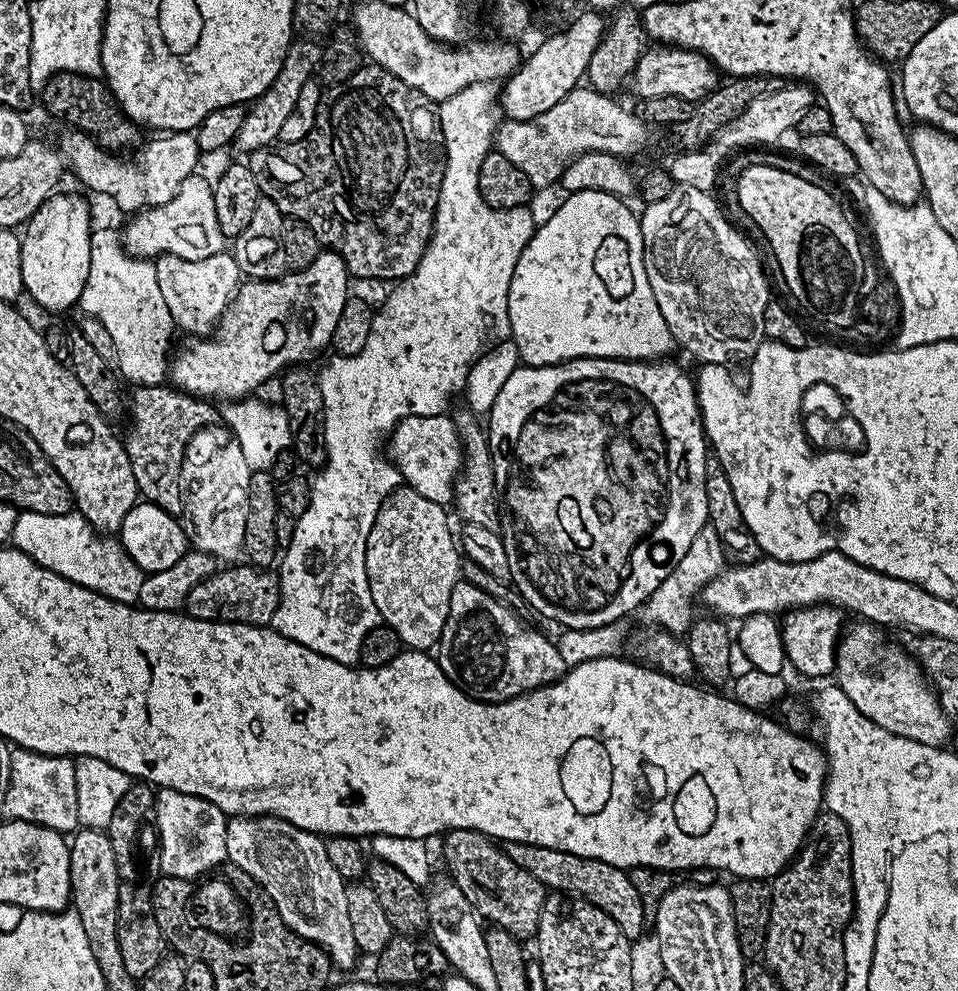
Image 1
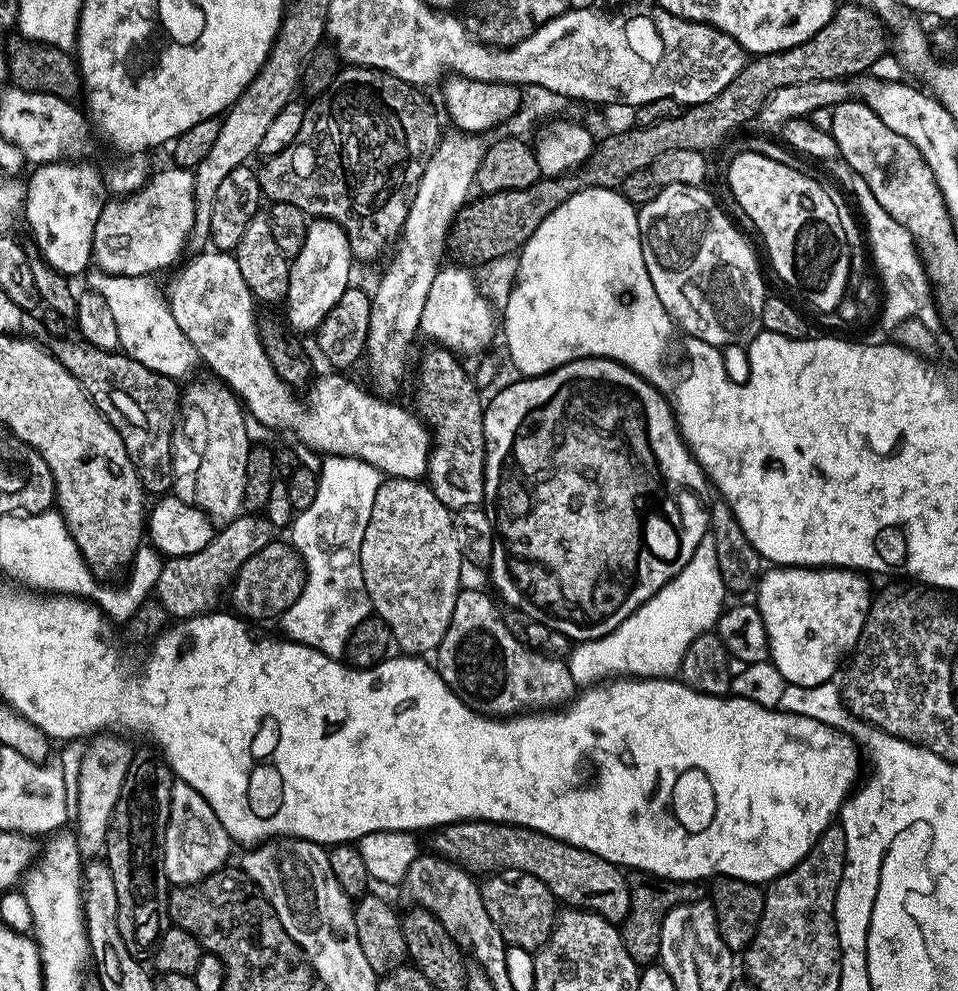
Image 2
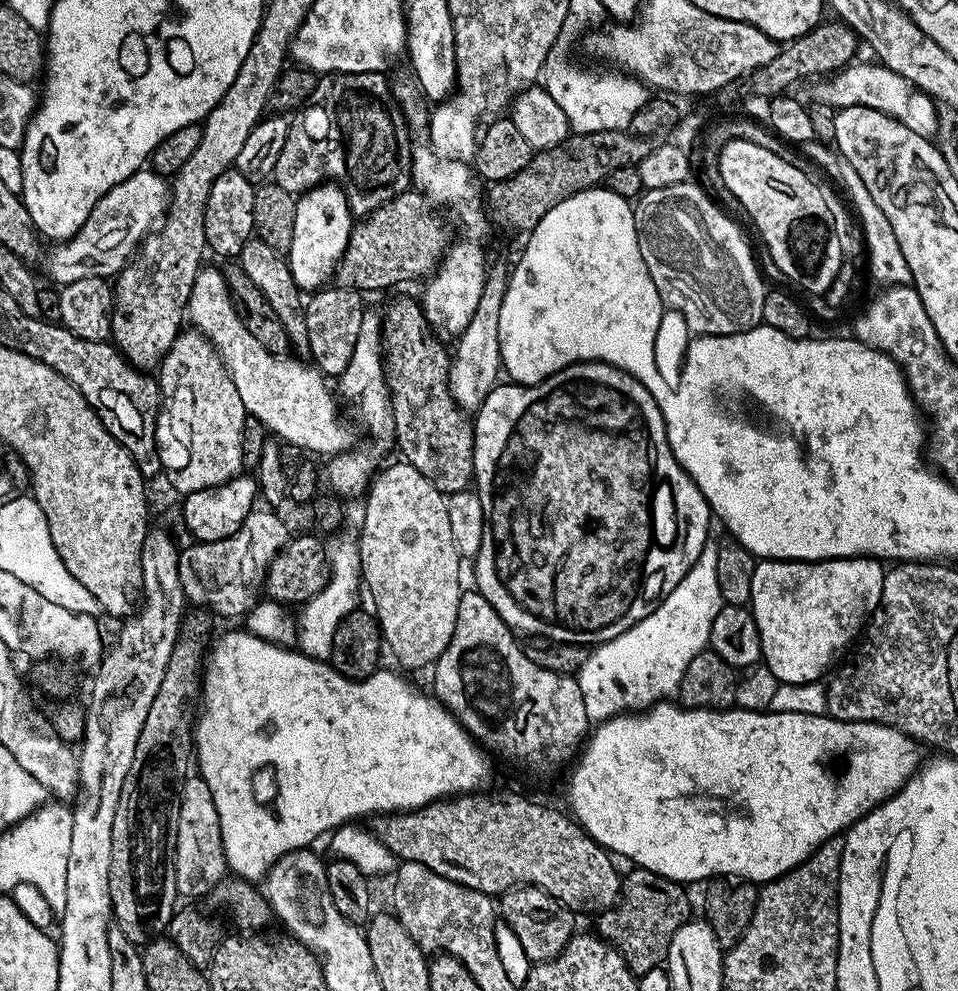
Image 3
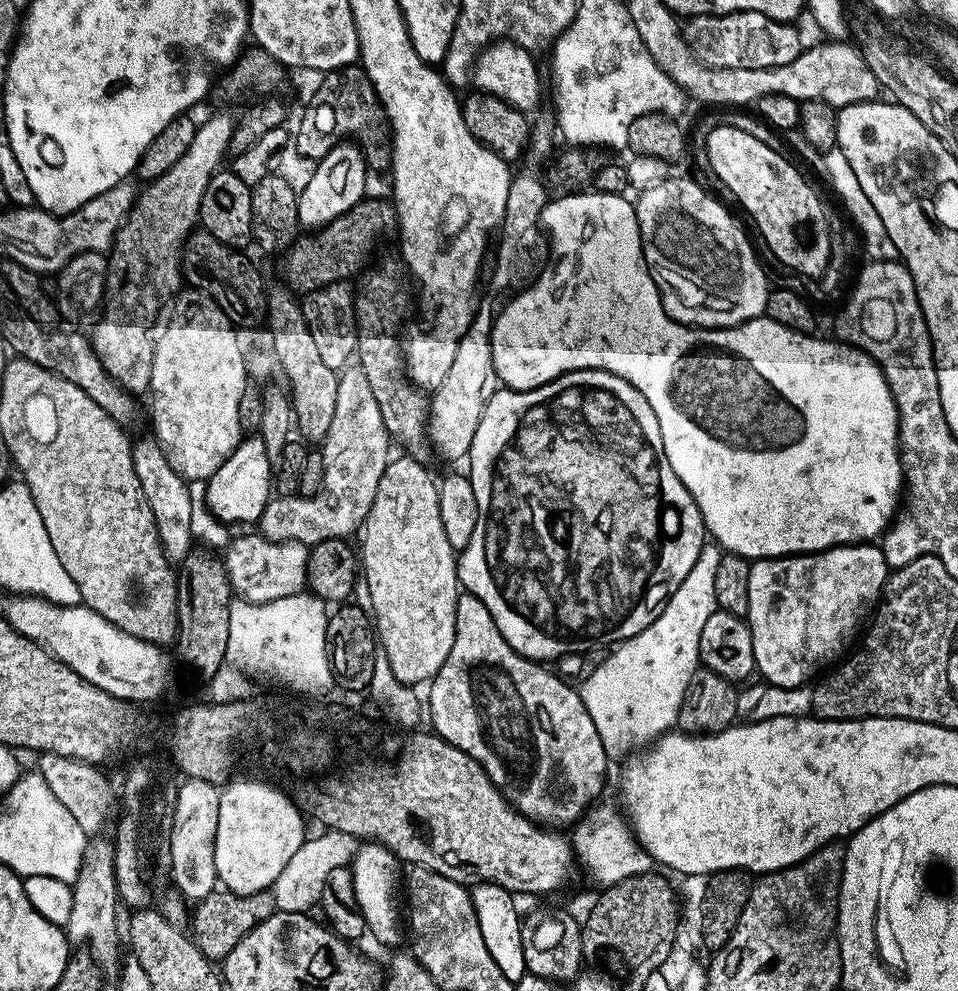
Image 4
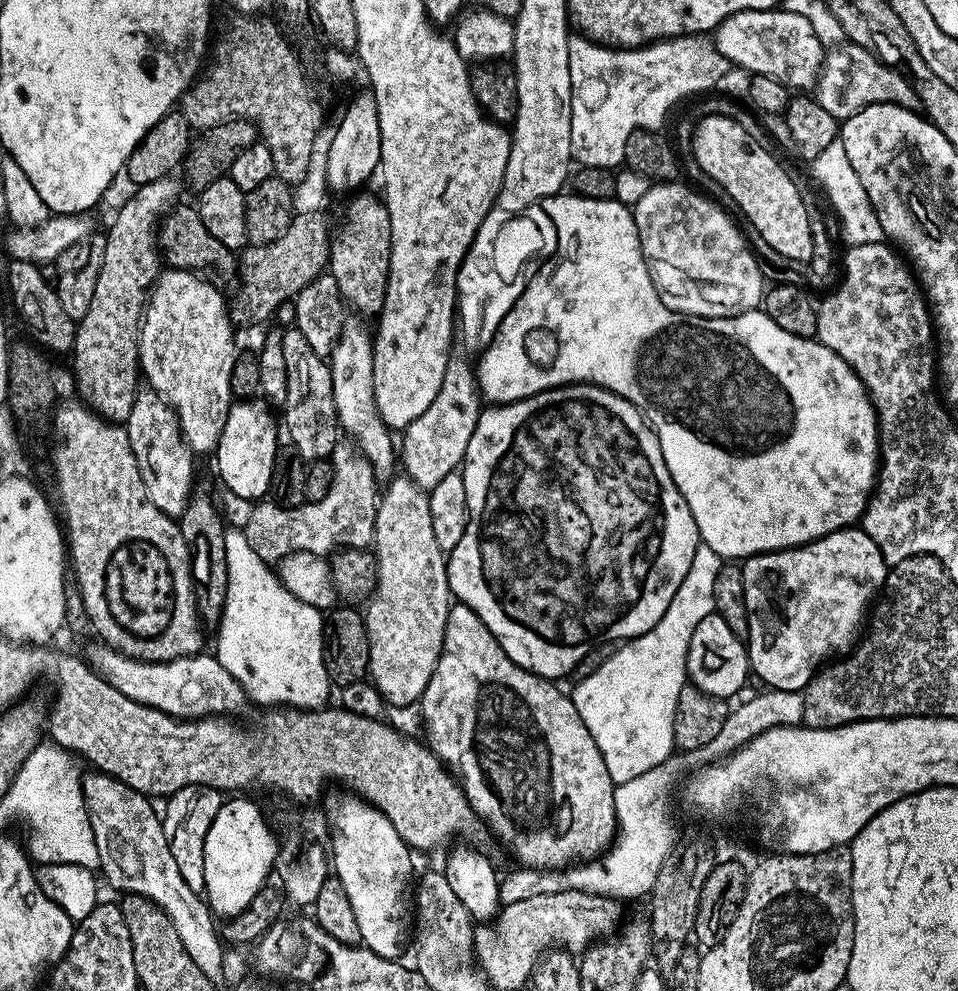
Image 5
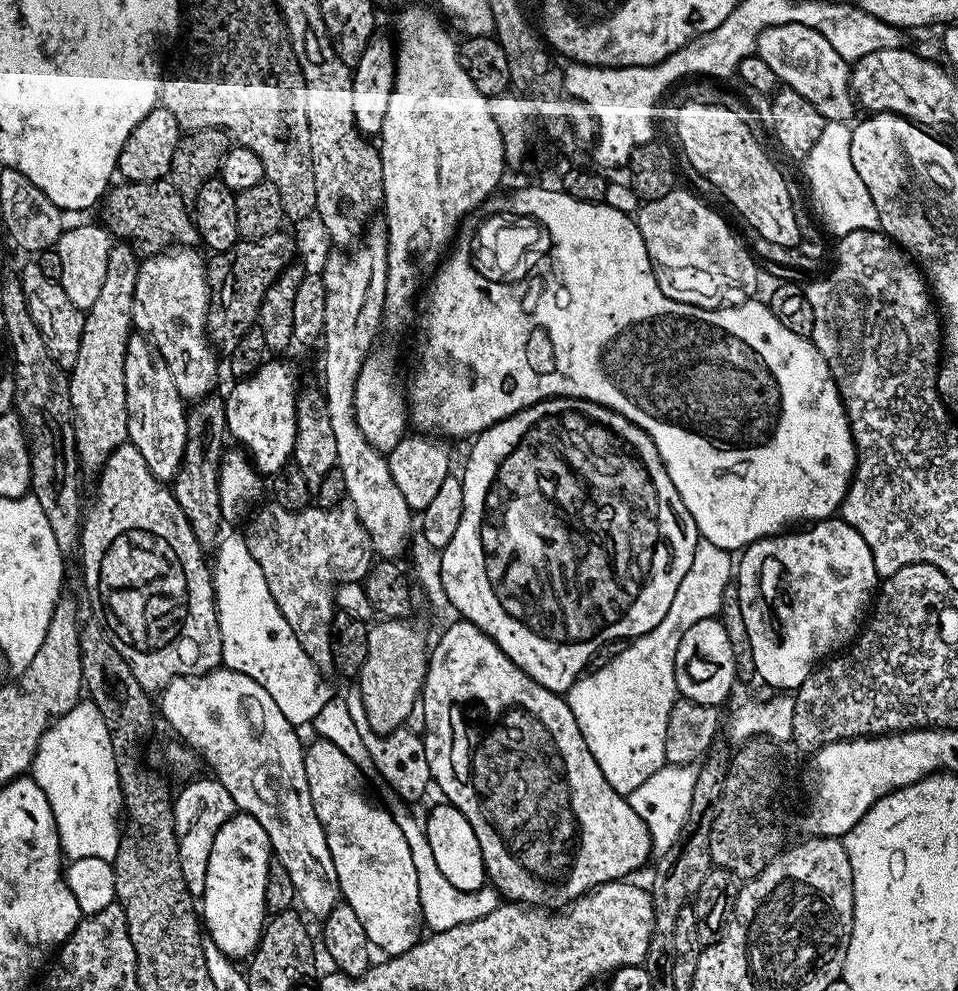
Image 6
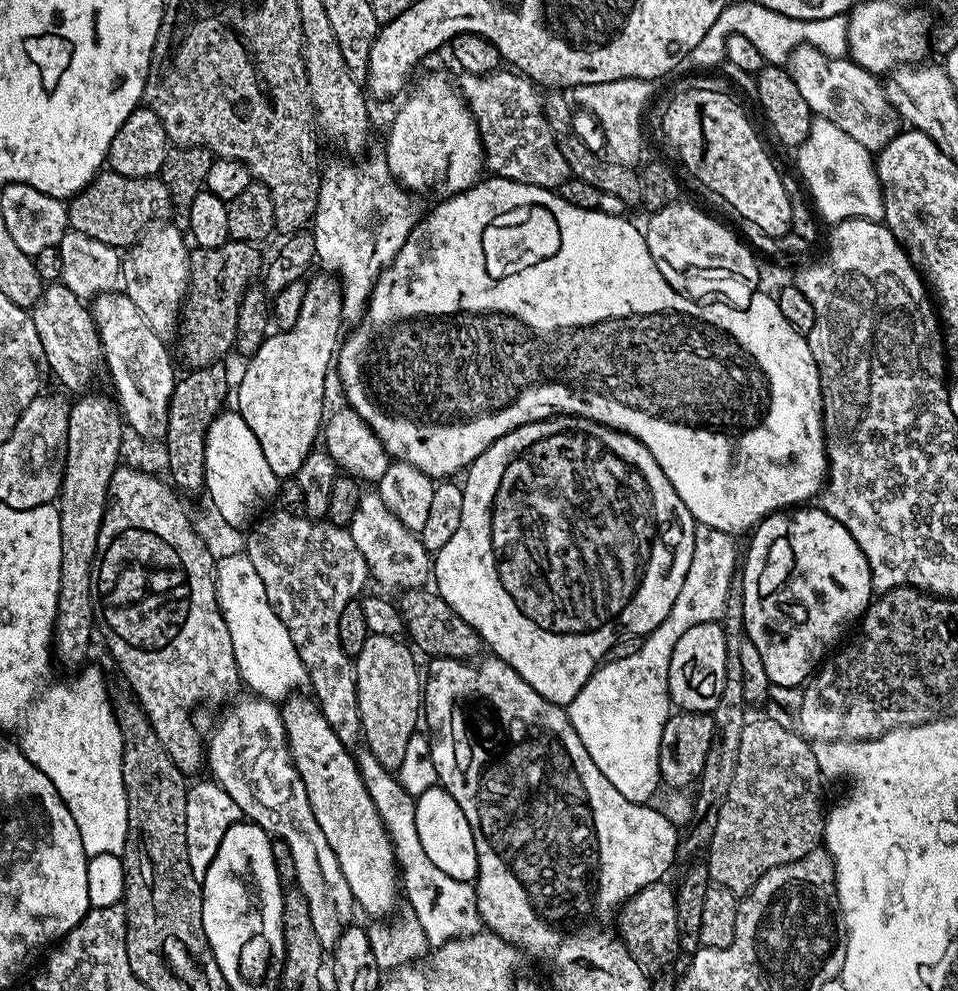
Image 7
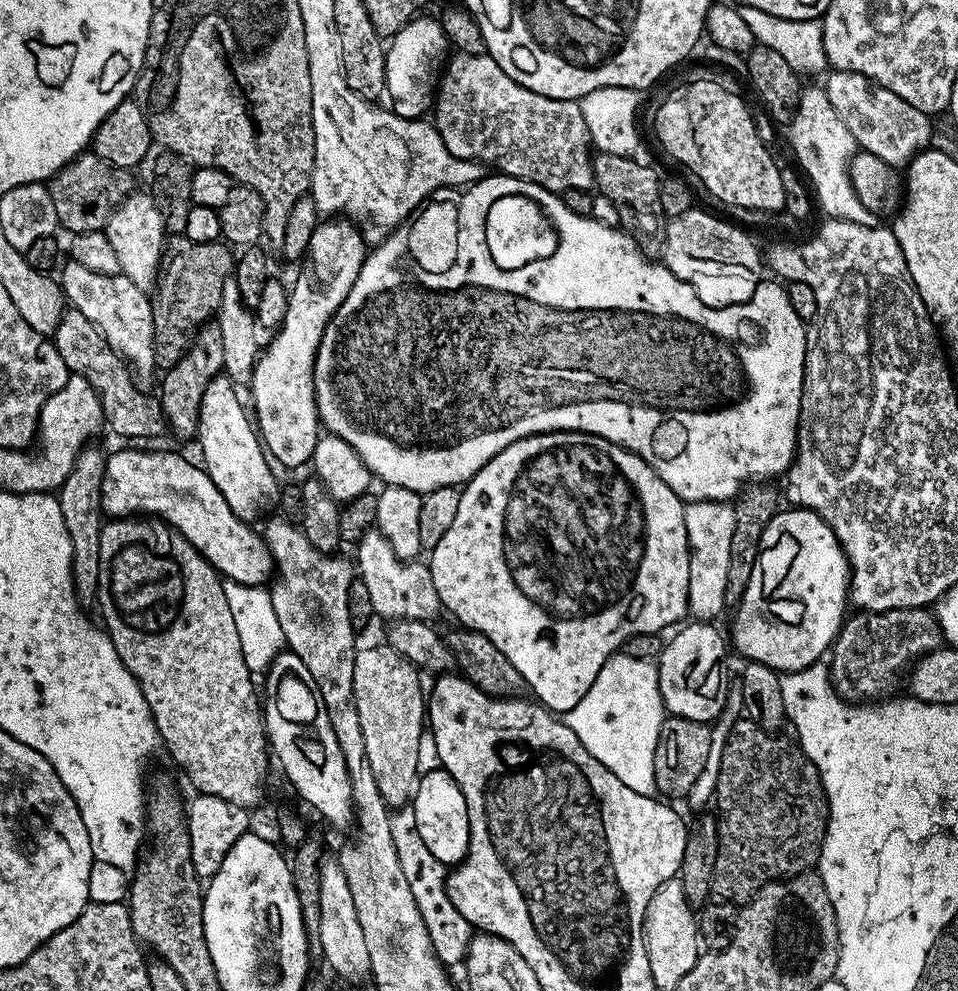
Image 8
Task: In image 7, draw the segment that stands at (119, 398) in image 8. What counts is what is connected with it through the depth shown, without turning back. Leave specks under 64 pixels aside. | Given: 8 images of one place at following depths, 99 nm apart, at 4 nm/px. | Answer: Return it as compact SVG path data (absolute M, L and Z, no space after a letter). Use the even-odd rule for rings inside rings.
M49 283L42 299L31 309L32 321L44 351L42 360L64 388L84 388L92 380L92 371L102 364L100 333L96 330L89 305L74 295L64 283ZM48 363L48 364L47 364Z

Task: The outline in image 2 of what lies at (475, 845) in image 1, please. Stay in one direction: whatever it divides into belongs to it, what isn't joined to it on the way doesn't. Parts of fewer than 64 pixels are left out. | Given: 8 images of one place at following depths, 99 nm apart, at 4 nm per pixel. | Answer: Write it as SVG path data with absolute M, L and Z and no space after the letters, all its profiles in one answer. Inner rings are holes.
M498 872L480 884L483 905L505 943L535 953L548 941L558 919L558 901L541 880L528 872Z

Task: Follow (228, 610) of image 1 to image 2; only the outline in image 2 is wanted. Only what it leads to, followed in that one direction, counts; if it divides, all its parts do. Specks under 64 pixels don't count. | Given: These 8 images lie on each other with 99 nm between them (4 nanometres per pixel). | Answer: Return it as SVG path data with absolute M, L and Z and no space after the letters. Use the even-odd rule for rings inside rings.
M273 542L262 546L258 554L254 554L232 577L230 593L232 592L231 611L235 615L249 621L279 618L284 611L302 594L304 589L304 563L291 543Z

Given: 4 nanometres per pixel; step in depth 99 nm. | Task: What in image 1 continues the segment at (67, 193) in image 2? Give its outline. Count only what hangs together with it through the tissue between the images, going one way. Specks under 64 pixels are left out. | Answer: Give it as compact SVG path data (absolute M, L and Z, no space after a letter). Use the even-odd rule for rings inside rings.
M53 194L22 228L22 282L27 299L32 299L40 308L48 312L64 312L67 308L75 309L80 302L80 295L86 286L90 274L90 242L94 231L92 216L88 213L88 204L80 196L60 196Z

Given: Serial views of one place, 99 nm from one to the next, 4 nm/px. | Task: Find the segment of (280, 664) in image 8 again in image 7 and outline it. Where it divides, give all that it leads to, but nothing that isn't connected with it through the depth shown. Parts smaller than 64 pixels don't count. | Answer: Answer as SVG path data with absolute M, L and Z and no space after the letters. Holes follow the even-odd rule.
M289 695L280 708L292 764L306 786L314 818L322 826L338 866L342 866L346 886L350 886L359 911L361 908L366 915L376 916L372 918L387 917L397 907L396 892L398 896L398 865L392 840L366 790L355 755L334 734L315 699L300 695Z

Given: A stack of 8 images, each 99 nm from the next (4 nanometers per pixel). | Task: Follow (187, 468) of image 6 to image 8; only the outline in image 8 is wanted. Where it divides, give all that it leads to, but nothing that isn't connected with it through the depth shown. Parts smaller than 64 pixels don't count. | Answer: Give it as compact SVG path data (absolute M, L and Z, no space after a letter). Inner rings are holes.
M209 322L201 324L196 335L192 337L192 347L182 354L182 358L173 368L167 369L160 380L160 392L158 399L160 408L164 412L164 418L170 432L173 432L180 440L188 440L200 431L200 406L202 394L206 394L206 386L214 377L224 371L224 359L222 358L222 330L219 323Z

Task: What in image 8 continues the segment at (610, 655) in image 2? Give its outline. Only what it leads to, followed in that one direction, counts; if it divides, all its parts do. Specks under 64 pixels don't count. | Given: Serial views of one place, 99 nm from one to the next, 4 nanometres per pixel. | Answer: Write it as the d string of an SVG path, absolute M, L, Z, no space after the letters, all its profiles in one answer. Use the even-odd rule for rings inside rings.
M698 500L684 505L688 535L688 590L695 594L713 594L722 599L726 589L726 574L730 567L730 540L734 533L735 510L728 502ZM609 658L602 670L598 670L598 678L594 678L594 686L586 690L582 702L578 702L574 710L563 713L562 719L578 734L578 742L582 742L610 774L622 778L630 790L643 796L656 792L654 750L666 709L660 693L660 673L653 661Z

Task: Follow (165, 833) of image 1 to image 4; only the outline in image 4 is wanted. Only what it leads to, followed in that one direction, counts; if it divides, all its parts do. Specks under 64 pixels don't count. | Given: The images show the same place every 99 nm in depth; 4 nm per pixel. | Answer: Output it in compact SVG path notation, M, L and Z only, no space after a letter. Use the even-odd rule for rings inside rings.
M185 779L178 787L174 806L174 826L170 830L171 883L188 902L205 900L217 891L218 881L214 866L214 842L218 834L218 806L221 789L210 782Z

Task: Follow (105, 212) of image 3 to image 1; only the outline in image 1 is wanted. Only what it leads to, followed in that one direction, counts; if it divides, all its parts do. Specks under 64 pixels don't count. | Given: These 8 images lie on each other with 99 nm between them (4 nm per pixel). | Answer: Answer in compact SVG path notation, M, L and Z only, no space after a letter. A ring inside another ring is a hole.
M200 174L188 176L182 182L178 194L170 198L170 202L149 206L133 215L132 220L125 228L122 228L122 243L131 256L141 258L155 258L157 256L177 256L187 260L201 260L210 258L214 254L225 251L226 237L218 226L218 214L214 210L214 198L212 197L213 185L207 184Z

